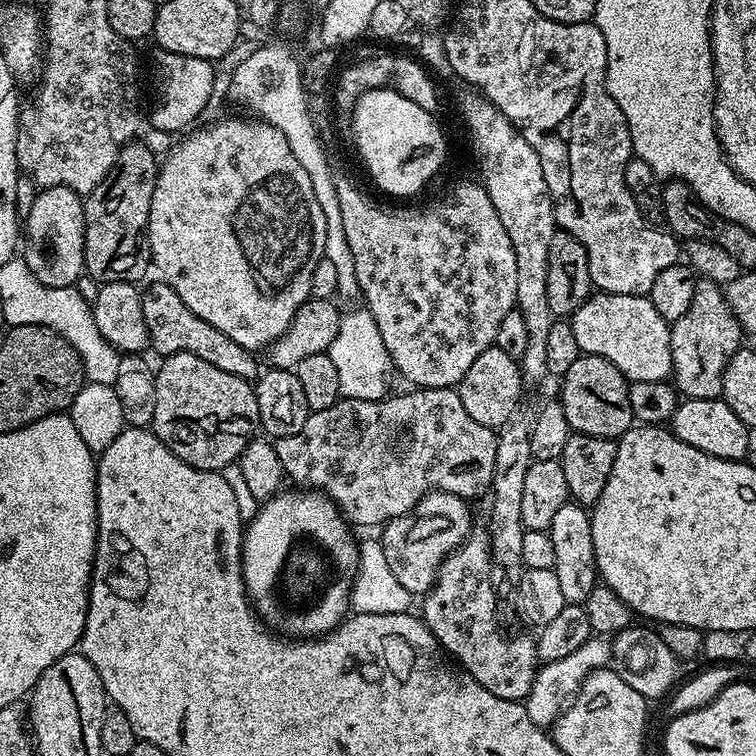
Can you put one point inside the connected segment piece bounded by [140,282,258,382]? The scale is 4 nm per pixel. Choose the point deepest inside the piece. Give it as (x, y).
(172, 327)

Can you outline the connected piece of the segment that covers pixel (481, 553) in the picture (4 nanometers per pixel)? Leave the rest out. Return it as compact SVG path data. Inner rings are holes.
M472 530L463 544L442 562L436 583L423 593L424 624L445 653L470 673L490 694L507 700L527 701L536 678L536 642L529 636L507 636L496 621L496 592L492 589L492 550L487 531Z

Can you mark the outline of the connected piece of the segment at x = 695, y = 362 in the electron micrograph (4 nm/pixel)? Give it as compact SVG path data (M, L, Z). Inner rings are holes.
M697 279L694 286L694 298L686 309L682 318L671 321L672 333L670 334L670 358L672 359L671 379L674 387L681 397L690 400L718 400L722 397L722 374L726 370L726 362L734 358L736 351L742 347L742 329L738 318L728 305L728 299L724 297L724 288L713 280Z

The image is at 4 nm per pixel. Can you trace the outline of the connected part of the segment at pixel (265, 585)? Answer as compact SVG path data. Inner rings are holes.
M281 490L263 501L255 518L246 524L242 550L244 588L253 609L269 628L288 638L323 638L339 626L349 611L358 563L358 540L352 537L353 529L341 516L336 503L324 493L315 490L288 491Z

